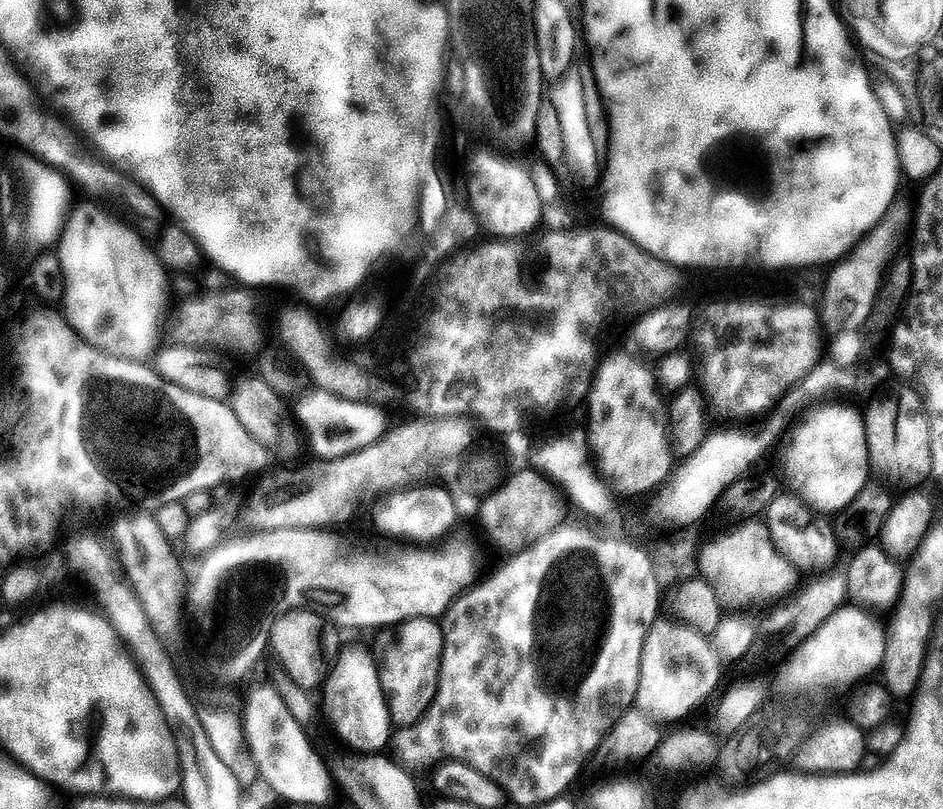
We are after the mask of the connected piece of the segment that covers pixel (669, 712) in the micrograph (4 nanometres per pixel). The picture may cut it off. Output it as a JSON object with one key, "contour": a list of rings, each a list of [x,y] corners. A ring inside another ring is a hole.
{"contour":[[[669,619],[657,620],[648,630],[635,702],[643,715],[657,722],[665,722],[671,716],[686,716],[710,696],[715,697],[721,691],[720,679],[726,667],[717,645],[707,635],[680,619]]]}

